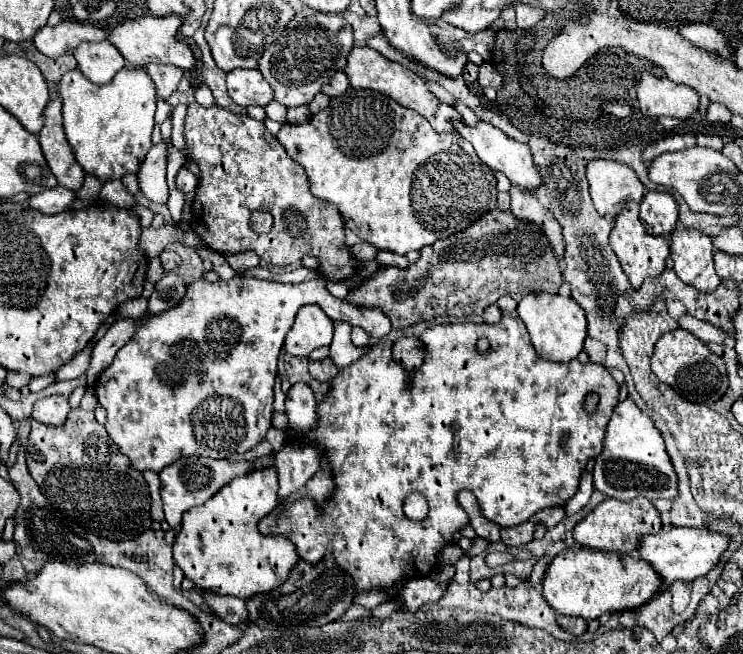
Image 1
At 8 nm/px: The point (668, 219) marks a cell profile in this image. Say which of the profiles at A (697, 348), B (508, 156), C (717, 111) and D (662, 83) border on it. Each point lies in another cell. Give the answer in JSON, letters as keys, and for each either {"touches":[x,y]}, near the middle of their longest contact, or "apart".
{"A":"apart","B":"apart","C":"apart","D":"apart"}

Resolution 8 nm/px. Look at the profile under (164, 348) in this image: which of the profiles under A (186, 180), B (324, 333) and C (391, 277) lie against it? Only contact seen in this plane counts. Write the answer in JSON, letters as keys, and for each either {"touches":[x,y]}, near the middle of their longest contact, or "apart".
{"A":"apart","B":{"touches":[295,318]},"C":{"touches":[371,306]}}

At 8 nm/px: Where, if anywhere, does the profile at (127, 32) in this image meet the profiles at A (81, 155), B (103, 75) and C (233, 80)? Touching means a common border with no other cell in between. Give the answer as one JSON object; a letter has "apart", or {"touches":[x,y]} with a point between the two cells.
{"A":{"touches":[136,66]},"B":{"touches":[118,50]},"C":"apart"}

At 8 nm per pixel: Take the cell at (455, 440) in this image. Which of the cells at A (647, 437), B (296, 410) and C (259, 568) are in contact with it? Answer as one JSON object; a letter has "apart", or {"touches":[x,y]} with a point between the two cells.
{"A":{"touches":[606,430]},"B":{"touches":[309,428]},"C":{"touches":[277,535]}}

